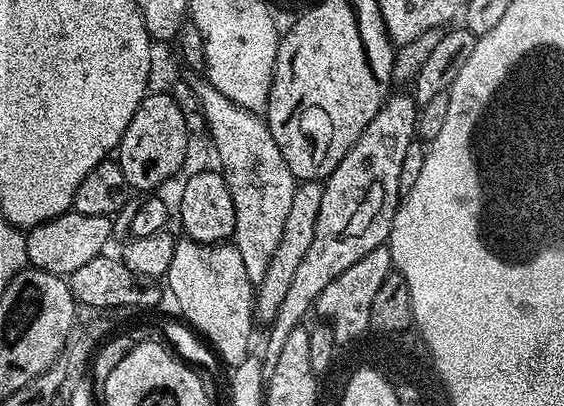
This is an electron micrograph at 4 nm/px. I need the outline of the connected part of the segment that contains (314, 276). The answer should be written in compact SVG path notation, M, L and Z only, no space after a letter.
M390 94L379 113L371 117L371 125L363 129L359 141L351 145L347 157L343 157L329 178L324 180L314 240L302 264L295 269L294 280L287 289L275 321L268 328L269 337L261 352L263 381L266 385L275 373L288 334L305 321L303 319L309 311L312 312L319 293L335 277L359 261L360 257L365 257L372 249L382 246L388 240L394 214L400 206L400 168L408 147L415 142L418 114L419 104L412 94Z

